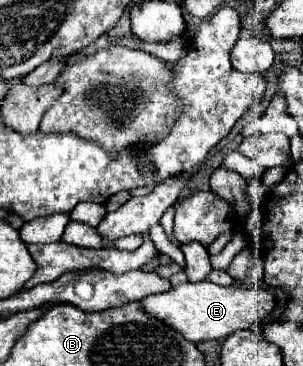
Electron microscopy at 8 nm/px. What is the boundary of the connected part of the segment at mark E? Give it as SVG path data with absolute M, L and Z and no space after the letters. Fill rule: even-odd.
M208 280L204 282L184 282L178 286L172 286L166 292L152 294L140 300L140 306L146 314L158 318L160 322L166 322L176 332L180 332L186 340L198 344L202 340L216 340L226 338L234 330L250 328L252 324L262 322L266 314L274 308L274 296L264 290L262 286L218 286Z

